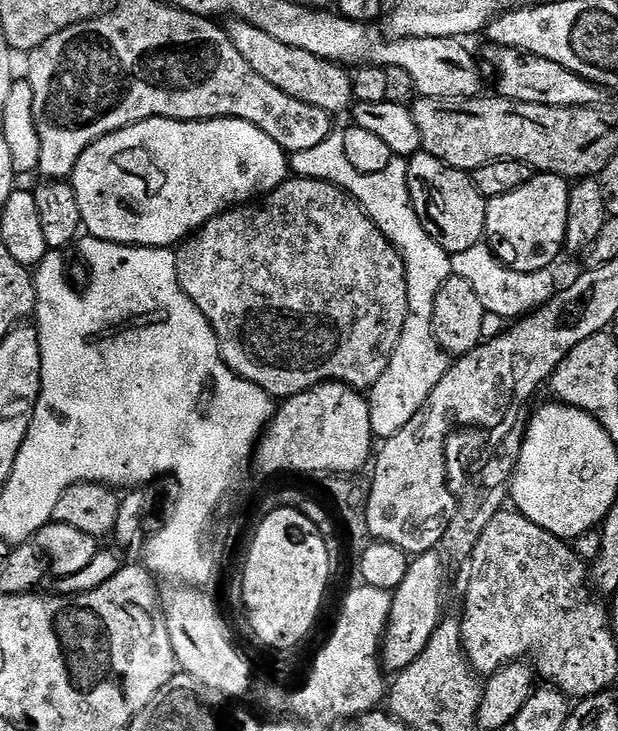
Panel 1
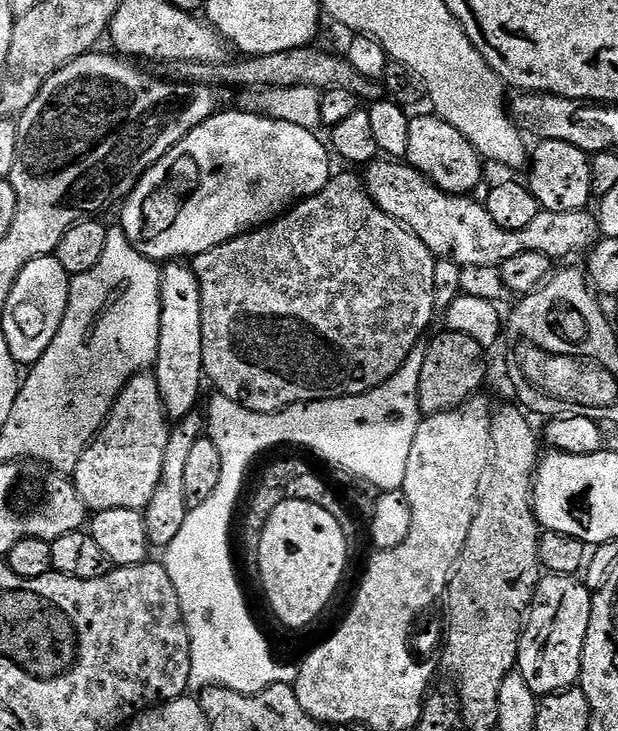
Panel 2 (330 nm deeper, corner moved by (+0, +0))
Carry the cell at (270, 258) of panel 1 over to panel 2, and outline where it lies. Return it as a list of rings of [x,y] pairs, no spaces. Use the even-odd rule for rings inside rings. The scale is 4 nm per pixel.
[[[344,172],[333,175],[328,185],[318,194],[301,200],[283,216],[263,228],[244,232],[222,246],[214,246],[191,257],[190,263],[200,287],[202,302],[202,362],[205,377],[216,387],[219,395],[238,402],[251,412],[283,412],[291,404],[310,404],[314,400],[337,400],[343,396],[361,396],[382,386],[410,358],[410,354],[425,339],[424,331],[432,324],[432,315],[438,312],[434,298],[434,266],[437,257],[413,234],[386,214],[368,196],[359,175]]]

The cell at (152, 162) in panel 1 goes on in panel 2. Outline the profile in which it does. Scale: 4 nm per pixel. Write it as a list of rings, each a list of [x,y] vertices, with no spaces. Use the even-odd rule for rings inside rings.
[[[220,110],[213,114],[209,120],[203,120],[197,128],[190,130],[190,134],[183,136],[158,163],[150,166],[150,170],[146,170],[143,176],[136,181],[134,190],[123,201],[122,207],[119,209],[121,212],[118,224],[119,227],[124,229],[126,238],[130,238],[132,245],[143,256],[157,262],[176,262],[181,258],[191,258],[202,254],[214,246],[222,246],[222,242],[230,242],[234,237],[240,236],[244,232],[252,232],[255,228],[263,228],[264,225],[272,223],[273,220],[283,216],[288,209],[293,208],[301,200],[318,194],[318,190],[322,190],[332,179],[334,175],[334,169],[332,169],[333,157],[330,155],[329,145],[325,141],[323,144],[316,137],[317,133],[313,129],[294,126],[290,122],[282,122],[281,120],[271,120],[270,117],[257,114],[252,110],[239,111],[223,112],[223,110]]]

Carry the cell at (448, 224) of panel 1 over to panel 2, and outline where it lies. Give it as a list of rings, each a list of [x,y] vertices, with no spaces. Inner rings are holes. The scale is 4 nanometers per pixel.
[[[435,114],[415,116],[410,119],[410,139],[407,163],[421,172],[430,183],[452,196],[467,196],[475,193],[484,176],[485,161],[478,150],[450,122]]]

